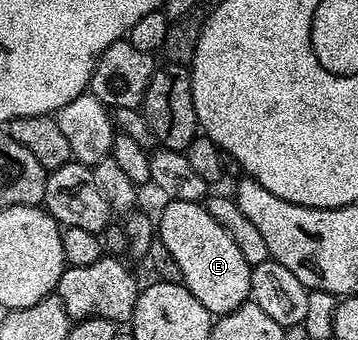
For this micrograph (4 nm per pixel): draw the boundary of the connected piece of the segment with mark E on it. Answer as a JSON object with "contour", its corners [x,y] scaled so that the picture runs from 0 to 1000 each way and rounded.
{"contour":[[[480,588],[466,600],[447,641],[441,629],[441,706],[486,753],[503,791],[503,829],[547,874],[553,894],[595,929],[612,929],[696,885],[704,779],[676,753],[665,718],[642,706],[642,682],[556,594]]]}

